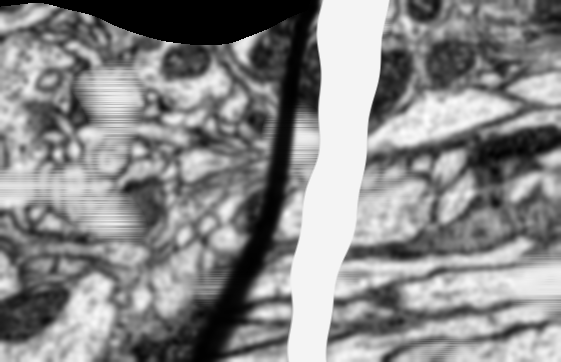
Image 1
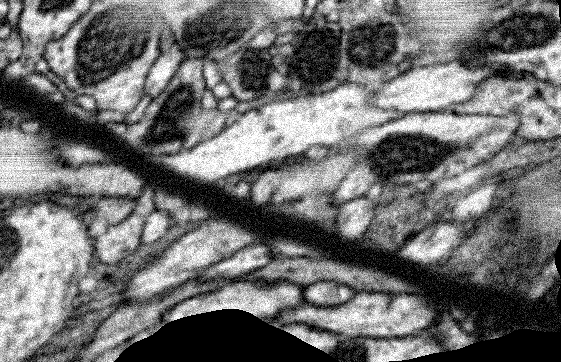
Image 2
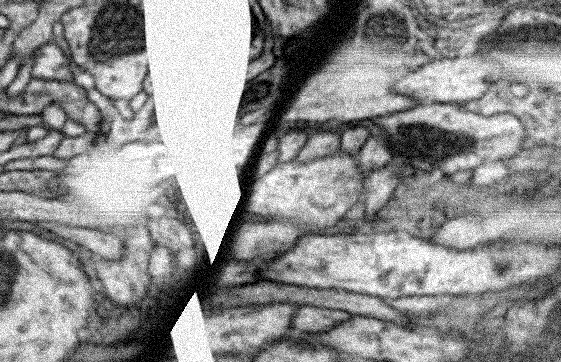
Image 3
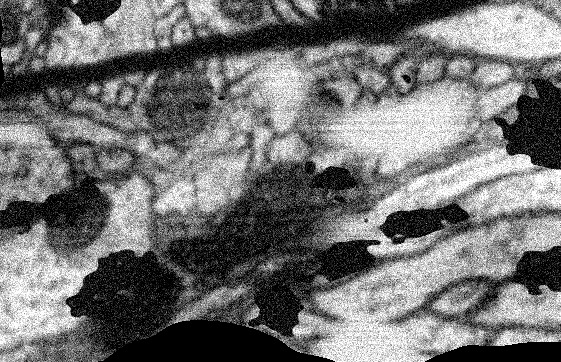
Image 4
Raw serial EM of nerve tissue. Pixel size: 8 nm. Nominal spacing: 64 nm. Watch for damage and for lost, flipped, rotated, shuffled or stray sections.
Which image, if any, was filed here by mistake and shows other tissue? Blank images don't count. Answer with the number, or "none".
none

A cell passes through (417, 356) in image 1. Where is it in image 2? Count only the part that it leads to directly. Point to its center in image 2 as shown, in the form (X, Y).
(319, 294)

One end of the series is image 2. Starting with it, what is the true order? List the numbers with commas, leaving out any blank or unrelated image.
2, 3, 1, 4

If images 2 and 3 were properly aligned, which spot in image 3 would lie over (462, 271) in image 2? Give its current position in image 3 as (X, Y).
(485, 264)

